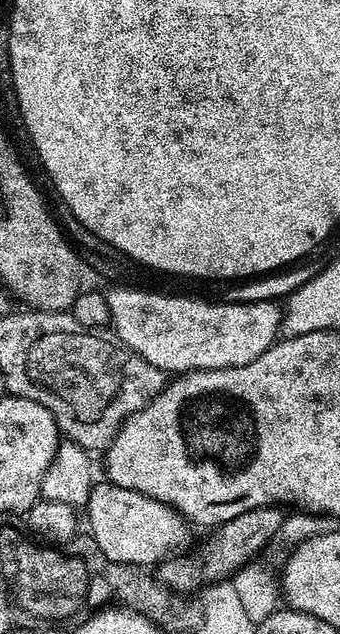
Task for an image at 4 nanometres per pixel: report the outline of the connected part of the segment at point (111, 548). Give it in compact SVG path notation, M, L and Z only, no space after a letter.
M110 480L102 481L96 481L85 494L87 526L91 529L92 540L109 561L151 568L154 562L154 566L162 563L175 552L171 550L186 540L188 523L179 511L136 490L121 488Z

